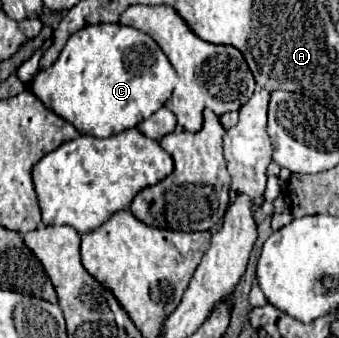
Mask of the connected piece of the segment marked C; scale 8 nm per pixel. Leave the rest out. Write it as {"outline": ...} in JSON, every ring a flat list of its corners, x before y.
{"outline":[[92,24,68,38,56,62,34,76,34,80,30,82,30,90,46,108,70,122,80,134,108,138,122,130,136,128,142,120,160,110,172,96,176,84,176,70,172,68,160,46,148,34,122,24]]}

